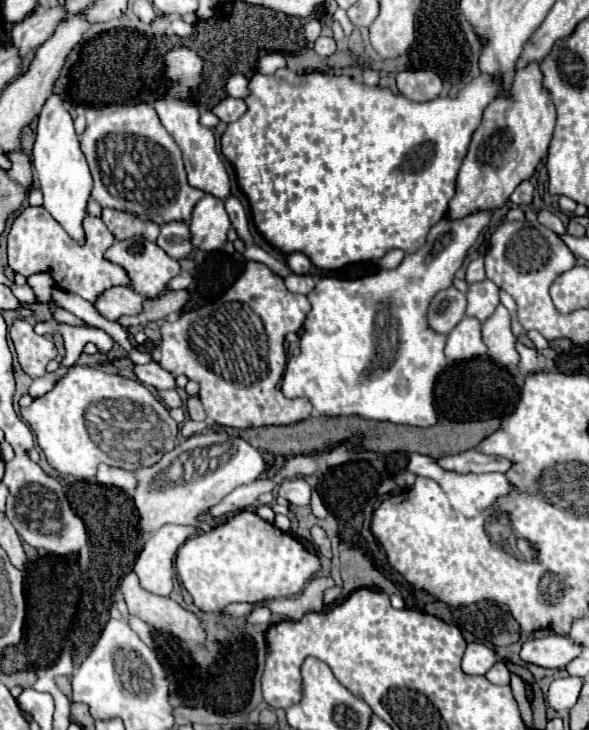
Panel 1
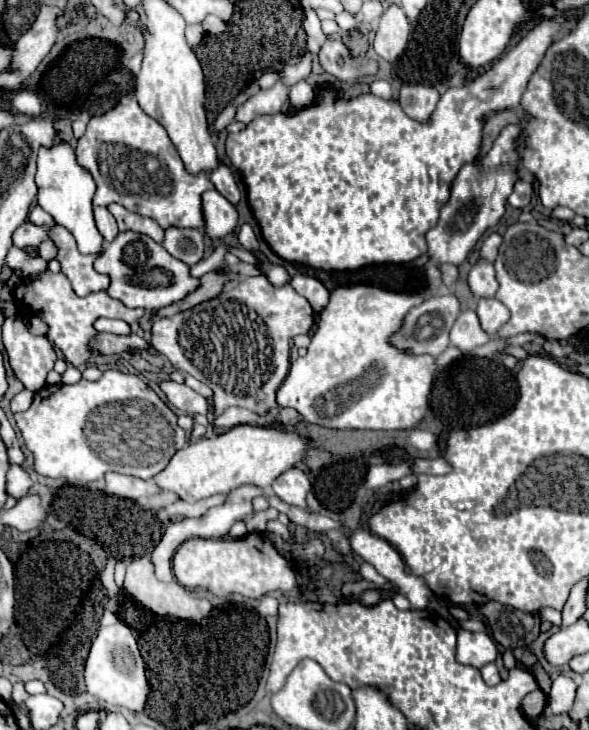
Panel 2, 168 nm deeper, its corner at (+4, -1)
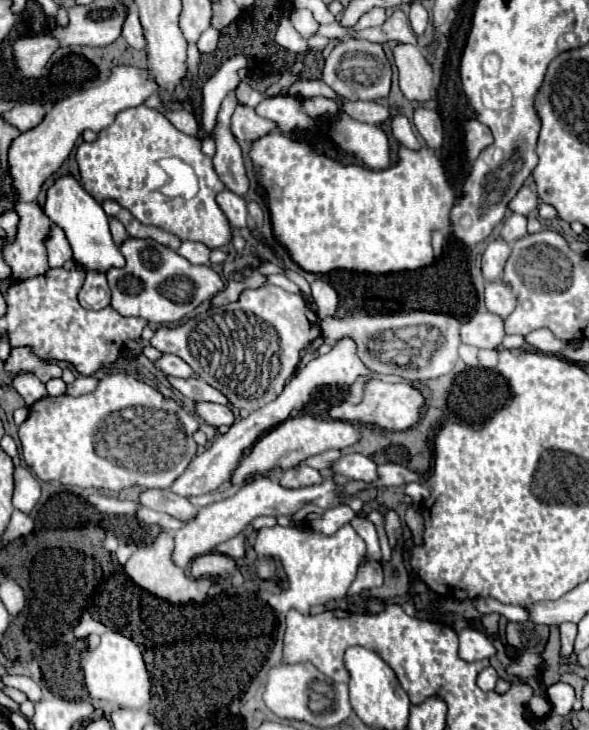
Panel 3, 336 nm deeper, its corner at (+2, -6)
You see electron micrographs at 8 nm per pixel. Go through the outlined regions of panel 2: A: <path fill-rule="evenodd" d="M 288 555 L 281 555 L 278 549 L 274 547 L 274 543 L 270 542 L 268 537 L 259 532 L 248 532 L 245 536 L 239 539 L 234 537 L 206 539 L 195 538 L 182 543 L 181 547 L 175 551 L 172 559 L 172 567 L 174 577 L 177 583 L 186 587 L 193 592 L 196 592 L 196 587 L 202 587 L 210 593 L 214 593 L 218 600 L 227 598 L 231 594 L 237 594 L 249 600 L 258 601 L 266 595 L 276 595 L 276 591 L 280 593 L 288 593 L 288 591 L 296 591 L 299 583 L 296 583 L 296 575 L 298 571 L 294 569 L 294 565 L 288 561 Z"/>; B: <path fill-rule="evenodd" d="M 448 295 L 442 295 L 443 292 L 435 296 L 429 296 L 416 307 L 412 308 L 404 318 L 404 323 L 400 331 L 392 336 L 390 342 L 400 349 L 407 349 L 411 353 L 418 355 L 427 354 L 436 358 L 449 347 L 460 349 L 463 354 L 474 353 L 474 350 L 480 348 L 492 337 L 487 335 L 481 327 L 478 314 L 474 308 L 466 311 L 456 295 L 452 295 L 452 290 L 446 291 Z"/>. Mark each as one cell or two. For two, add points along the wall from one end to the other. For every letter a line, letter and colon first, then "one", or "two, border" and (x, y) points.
A: one
B: two, border (462, 307), (449, 329), (448, 344), (450, 346)

